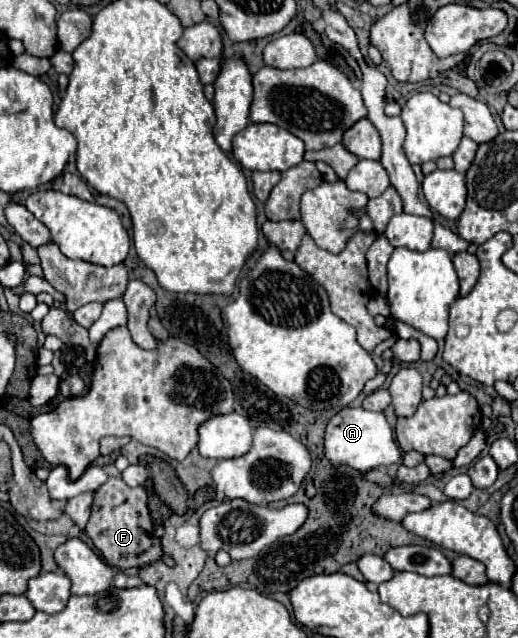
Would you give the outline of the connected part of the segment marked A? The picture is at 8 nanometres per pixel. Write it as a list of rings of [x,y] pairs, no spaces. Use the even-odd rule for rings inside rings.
[[[345,407],[325,427],[325,457],[333,467],[347,465],[355,471],[367,473],[371,469],[397,463],[401,453],[395,443],[393,429],[389,427],[383,413],[367,411],[363,407]]]

